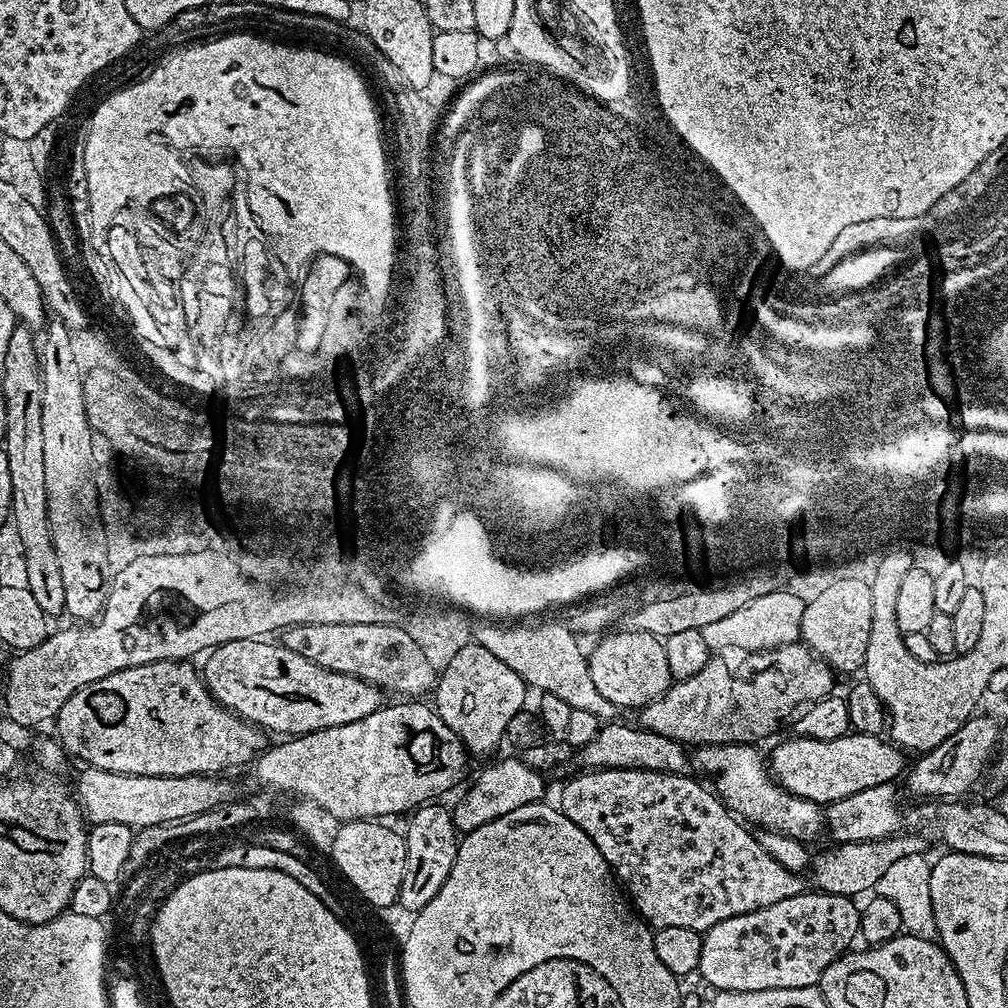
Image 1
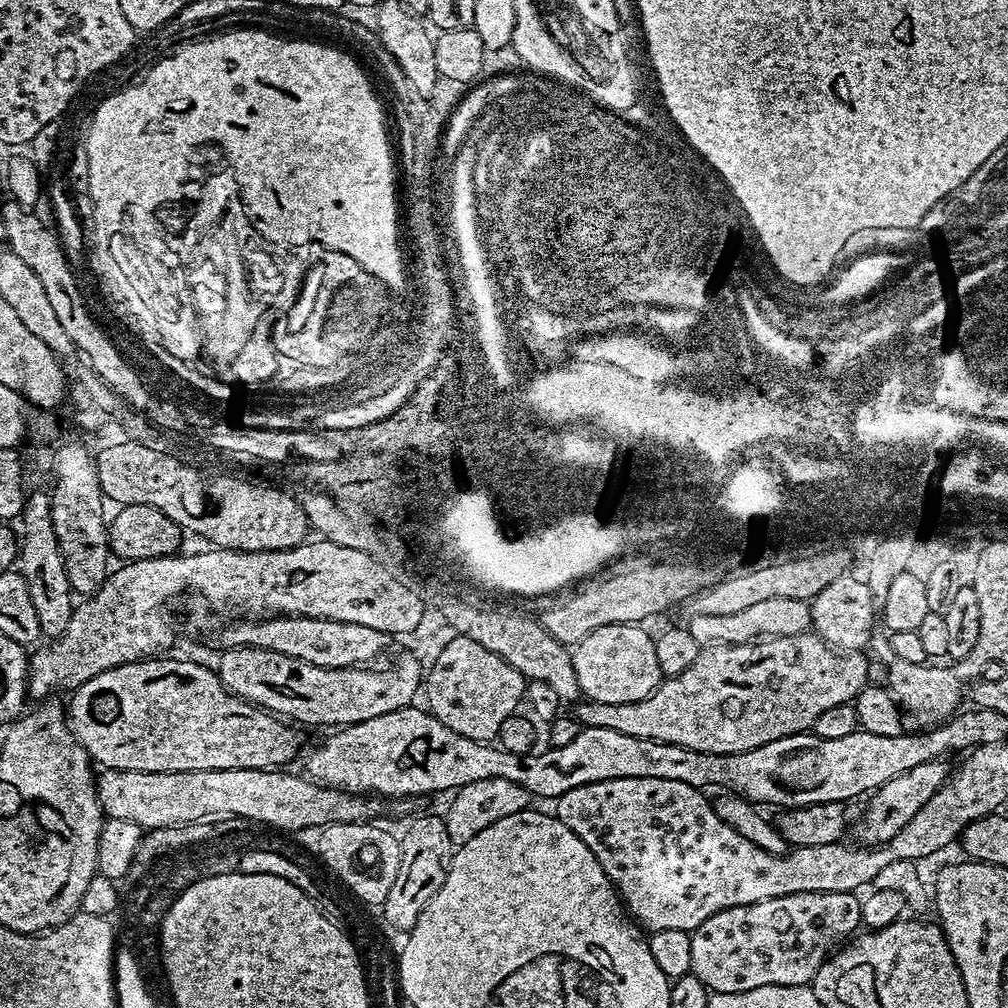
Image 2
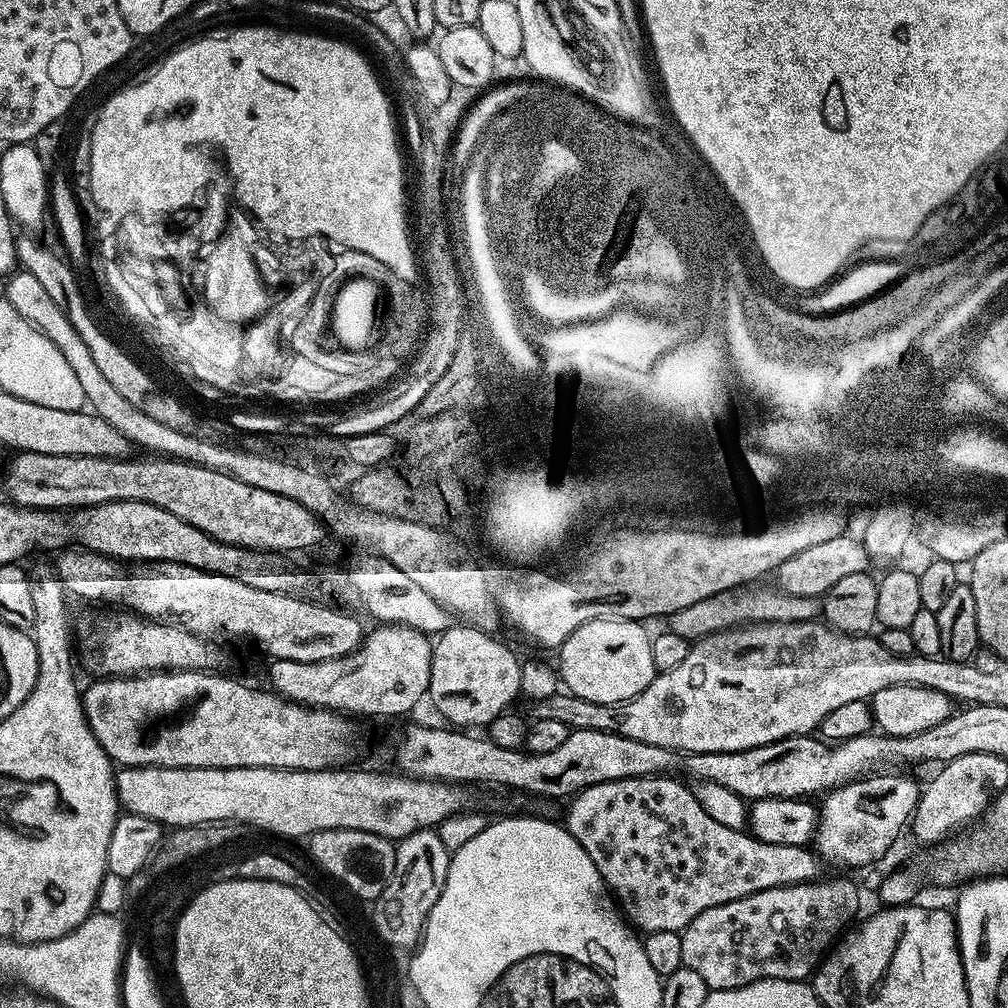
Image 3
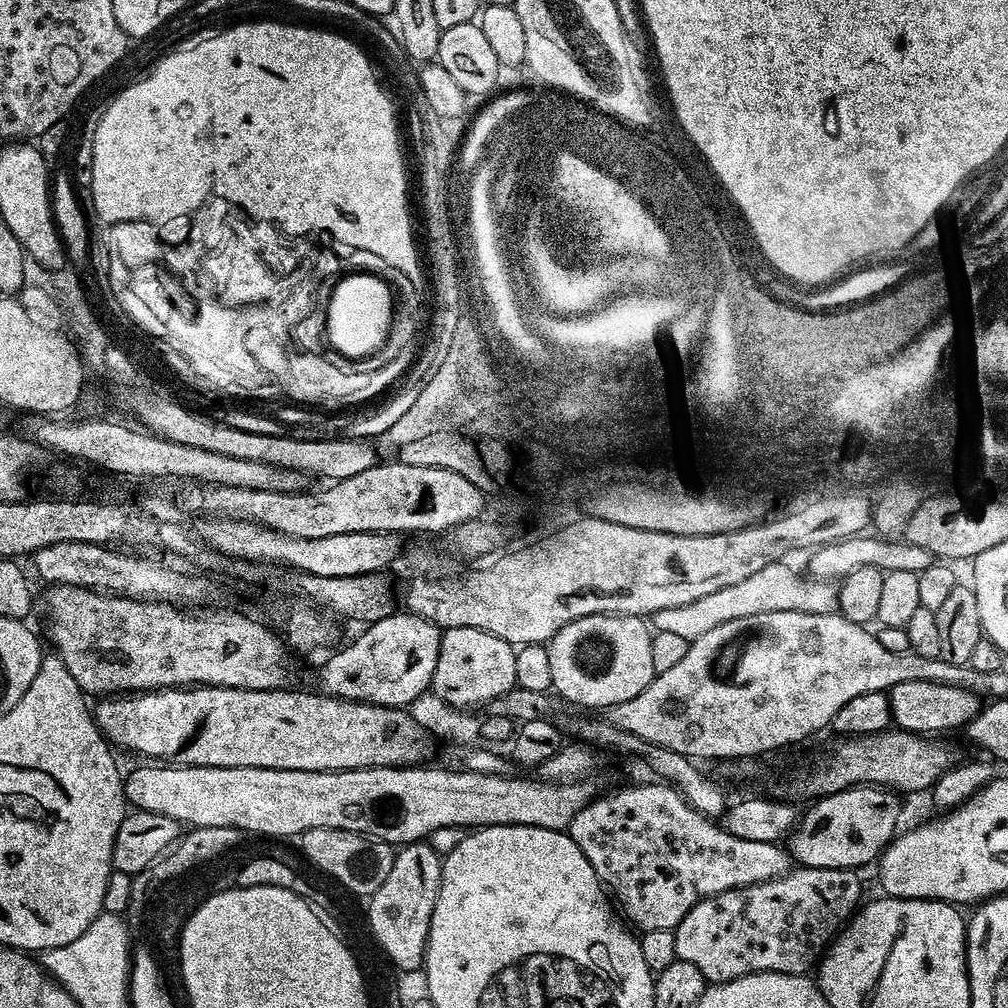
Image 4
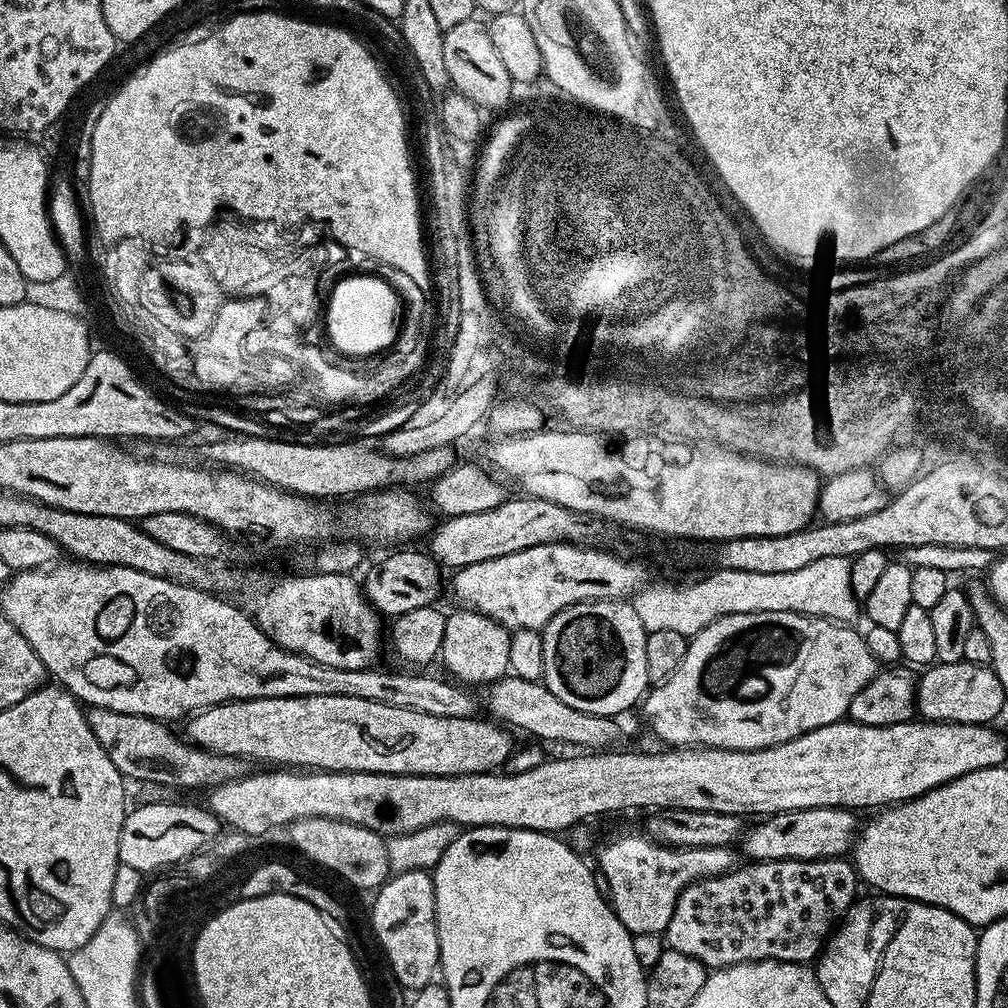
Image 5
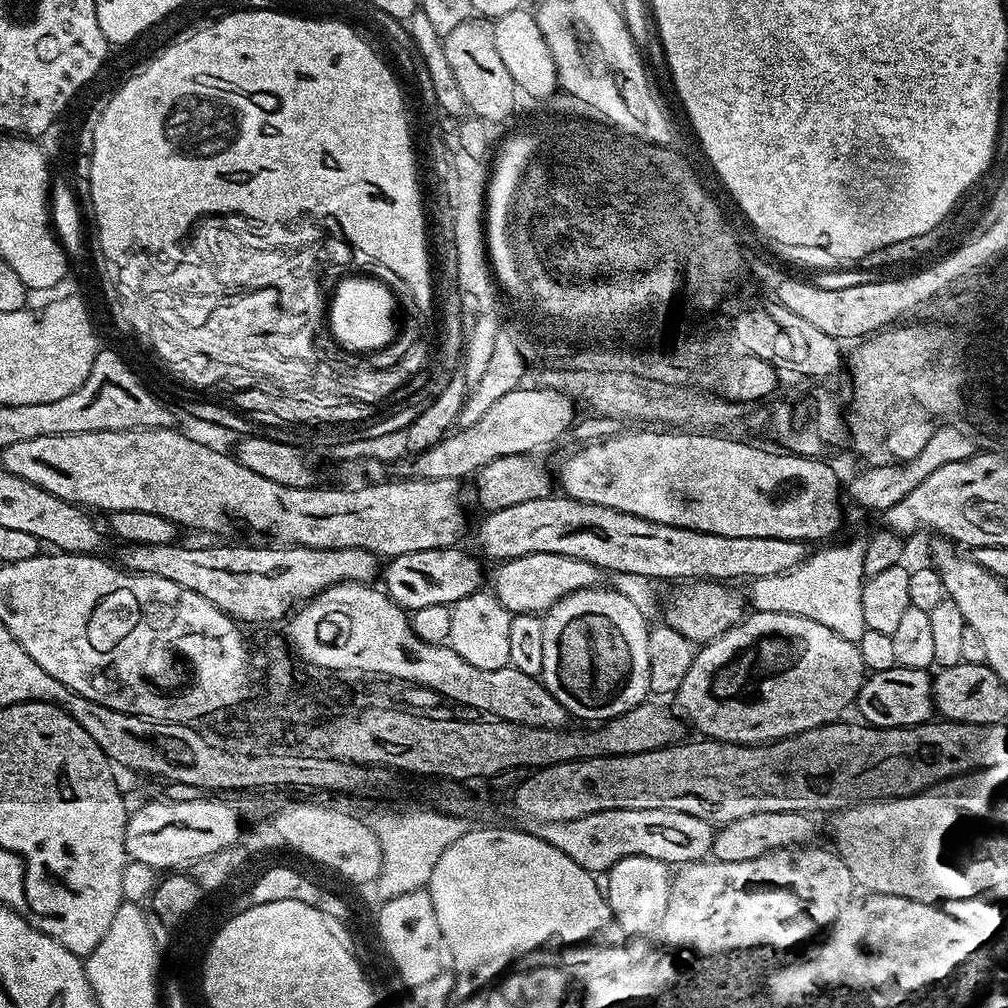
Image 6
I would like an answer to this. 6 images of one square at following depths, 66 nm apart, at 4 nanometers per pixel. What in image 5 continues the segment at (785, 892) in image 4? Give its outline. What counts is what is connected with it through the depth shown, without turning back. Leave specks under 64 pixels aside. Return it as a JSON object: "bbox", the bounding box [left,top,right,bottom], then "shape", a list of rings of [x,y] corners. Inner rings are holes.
{"bbox":[666,859,858,970],"shape":[[[847,859],[835,860],[761,860],[748,862],[748,865],[737,866],[724,876],[711,876],[709,880],[697,880],[695,884],[686,886],[674,906],[674,914],[668,923],[666,944],[669,949],[681,952],[700,964],[705,964],[708,970],[729,968],[735,964],[749,964],[755,960],[781,960],[784,964],[808,964],[815,961],[821,955],[826,941],[833,935],[834,929],[847,916],[849,908],[857,899],[856,884],[858,885],[858,873]]]}

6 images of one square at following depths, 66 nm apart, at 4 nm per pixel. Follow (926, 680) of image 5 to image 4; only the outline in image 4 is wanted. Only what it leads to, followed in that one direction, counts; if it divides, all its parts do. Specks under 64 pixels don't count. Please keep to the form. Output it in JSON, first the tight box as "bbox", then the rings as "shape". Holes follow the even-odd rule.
{"bbox":[888,682,982,734],"shape":[[[898,682],[888,692],[890,720],[899,731],[917,734],[944,734],[951,728],[963,729],[980,713],[982,700],[971,688],[942,682]]]}

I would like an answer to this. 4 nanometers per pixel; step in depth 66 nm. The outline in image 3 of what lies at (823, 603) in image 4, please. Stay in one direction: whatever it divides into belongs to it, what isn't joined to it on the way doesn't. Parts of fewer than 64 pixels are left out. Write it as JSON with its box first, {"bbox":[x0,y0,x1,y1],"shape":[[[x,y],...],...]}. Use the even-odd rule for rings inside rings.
{"bbox":[669,590,820,640],"shape":[[[779,590],[750,592],[746,596],[734,597],[712,597],[695,603],[694,606],[683,608],[682,611],[678,611],[675,615],[669,617],[669,629],[689,640],[697,640],[739,624],[808,621],[816,620],[820,614],[820,604],[815,597],[798,598],[794,595],[786,595]]]}

